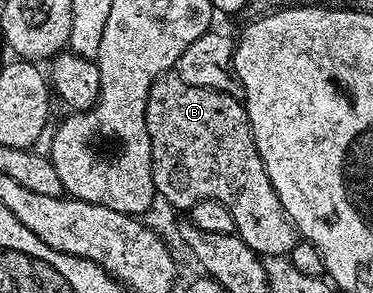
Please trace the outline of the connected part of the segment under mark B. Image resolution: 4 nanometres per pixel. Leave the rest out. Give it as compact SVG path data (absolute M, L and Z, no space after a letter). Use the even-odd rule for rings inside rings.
M175 74L159 76L150 86L146 102L146 130L150 134L152 177L161 201L190 210L196 196L215 196L230 210L236 235L261 258L288 256L294 250L296 227L266 174L266 166L262 166L248 111L237 97L195 88Z

